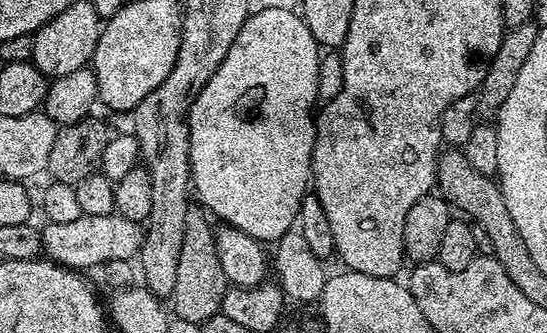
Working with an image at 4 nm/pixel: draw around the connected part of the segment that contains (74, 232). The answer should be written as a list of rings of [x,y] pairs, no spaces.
[[[82,214],[69,224],[47,222],[42,227],[42,253],[57,266],[76,272],[87,272],[90,266],[102,268],[109,260],[131,262],[143,247],[144,227],[120,214],[89,216]]]

